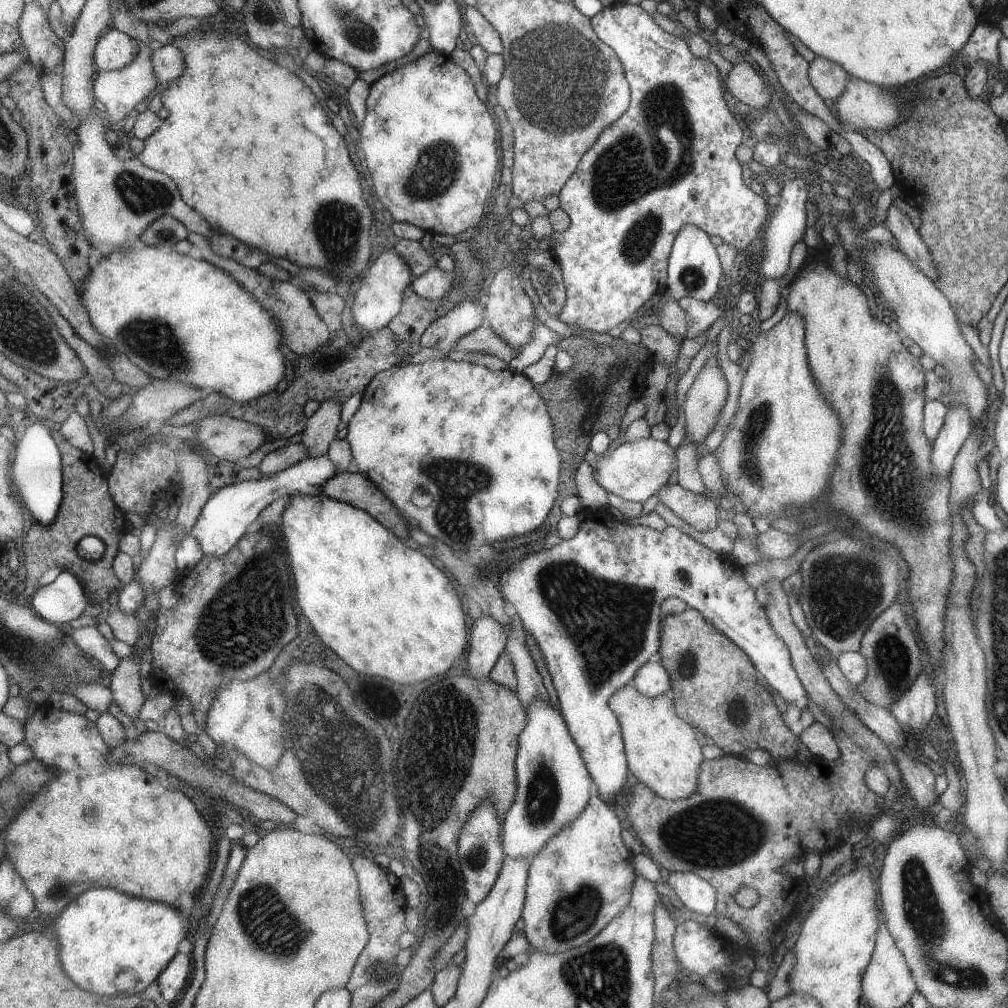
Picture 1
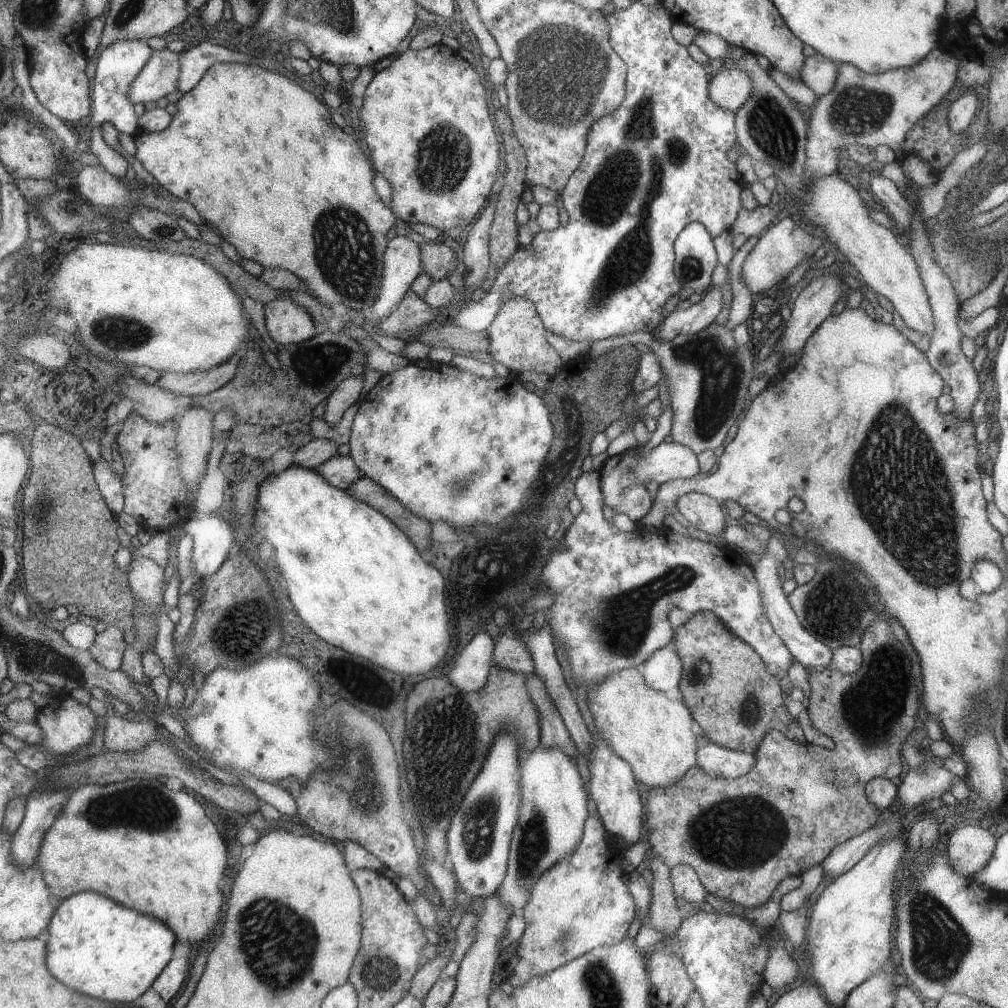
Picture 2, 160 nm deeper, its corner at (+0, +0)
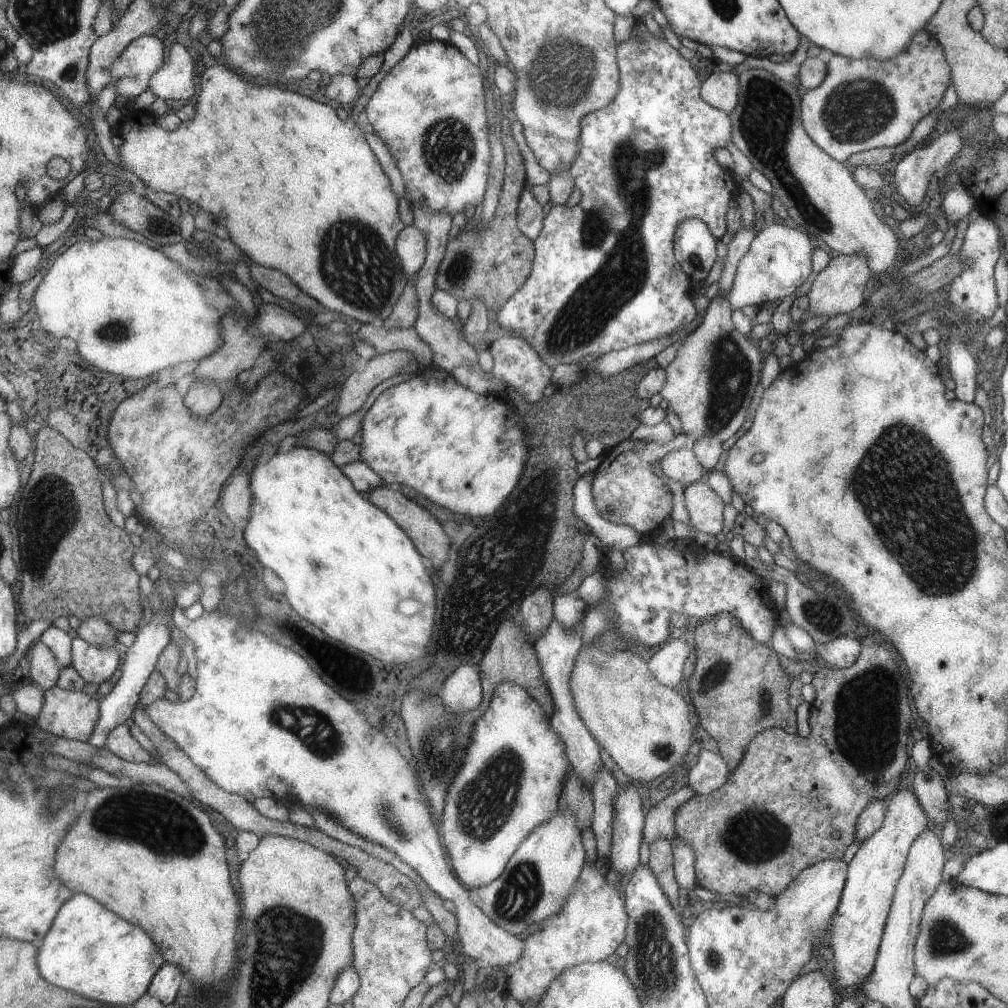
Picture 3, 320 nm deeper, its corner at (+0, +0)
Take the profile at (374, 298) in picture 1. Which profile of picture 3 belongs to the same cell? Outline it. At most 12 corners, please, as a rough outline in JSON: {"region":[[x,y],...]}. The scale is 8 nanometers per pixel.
{"region":[[408,225],[394,246],[402,273],[414,276],[426,255],[424,234]]}

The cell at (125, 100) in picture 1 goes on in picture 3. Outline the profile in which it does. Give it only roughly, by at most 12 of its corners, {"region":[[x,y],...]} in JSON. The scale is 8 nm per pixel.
{"region":[[173,43],[167,62],[148,80],[155,98],[195,96],[194,64]]}

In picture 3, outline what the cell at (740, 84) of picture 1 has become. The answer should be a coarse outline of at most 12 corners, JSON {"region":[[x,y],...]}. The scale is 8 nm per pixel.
{"region":[[735,71],[713,72],[702,99],[729,114],[738,102]]}

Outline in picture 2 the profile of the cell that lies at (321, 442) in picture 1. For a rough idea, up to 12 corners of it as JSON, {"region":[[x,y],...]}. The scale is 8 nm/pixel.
{"region":[[363,374],[339,381],[328,394],[323,420],[337,424],[358,401]]}

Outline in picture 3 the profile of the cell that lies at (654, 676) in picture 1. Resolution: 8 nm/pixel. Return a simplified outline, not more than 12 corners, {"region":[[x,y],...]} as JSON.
{"region":[[671,639],[649,658],[648,669],[665,686],[680,682],[693,646]]}

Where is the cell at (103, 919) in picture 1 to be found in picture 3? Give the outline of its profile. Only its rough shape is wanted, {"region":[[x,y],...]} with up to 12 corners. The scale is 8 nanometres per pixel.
{"region":[[87,893],[38,964],[51,984],[131,1007],[184,977],[153,938]]}

